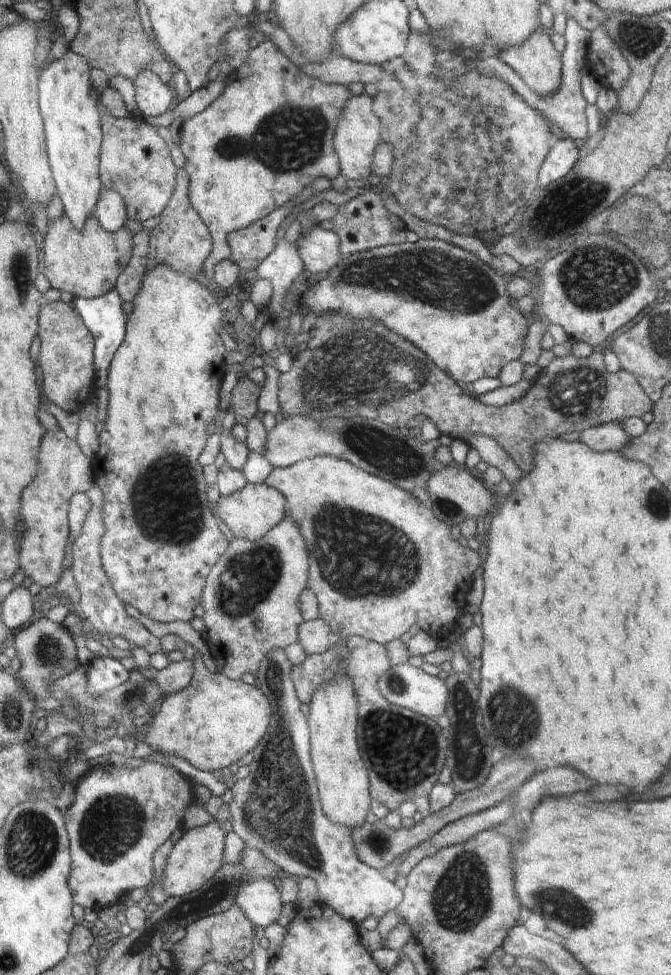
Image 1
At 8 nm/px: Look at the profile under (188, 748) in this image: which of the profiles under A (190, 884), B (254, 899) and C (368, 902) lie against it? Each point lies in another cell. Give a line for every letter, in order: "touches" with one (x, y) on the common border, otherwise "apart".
A: apart
B: apart
C: touches (269, 718)

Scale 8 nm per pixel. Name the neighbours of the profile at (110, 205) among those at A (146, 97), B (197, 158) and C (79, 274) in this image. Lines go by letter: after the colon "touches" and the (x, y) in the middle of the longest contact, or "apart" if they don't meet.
A: apart
B: apart
C: touches (105, 229)

